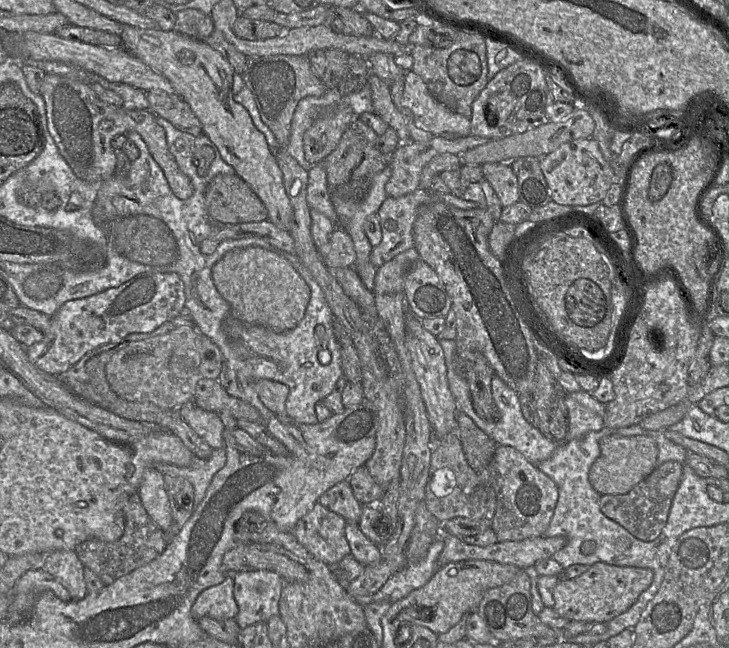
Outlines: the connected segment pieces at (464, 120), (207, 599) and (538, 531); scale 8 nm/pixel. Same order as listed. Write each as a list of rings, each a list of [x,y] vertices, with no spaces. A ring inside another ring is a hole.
[[[412,70],[405,73],[403,105],[412,111],[414,124],[434,136],[454,139],[471,135],[470,118],[437,101],[422,78]]]
[[[227,574],[222,583],[202,591],[192,606],[192,617],[195,620],[205,616],[235,619],[239,608],[233,596],[233,587],[233,574]]]
[[[497,445],[487,467],[496,492],[497,506],[491,528],[498,542],[544,536],[558,500],[554,481],[511,446]]]

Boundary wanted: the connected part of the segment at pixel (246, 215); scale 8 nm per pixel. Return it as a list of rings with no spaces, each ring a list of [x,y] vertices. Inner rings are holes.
[[[238,175],[214,177],[205,190],[205,204],[215,223],[233,225],[269,220],[264,203]]]

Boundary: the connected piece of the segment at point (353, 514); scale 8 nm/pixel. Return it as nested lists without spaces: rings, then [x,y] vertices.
[[[347,480],[340,481],[323,492],[318,502],[342,516],[346,522],[358,524],[362,513],[362,504],[354,497]]]

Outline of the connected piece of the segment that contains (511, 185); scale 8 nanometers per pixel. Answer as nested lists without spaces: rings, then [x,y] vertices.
[[[485,163],[482,170],[484,179],[491,184],[502,207],[519,201],[518,181],[510,163]]]

